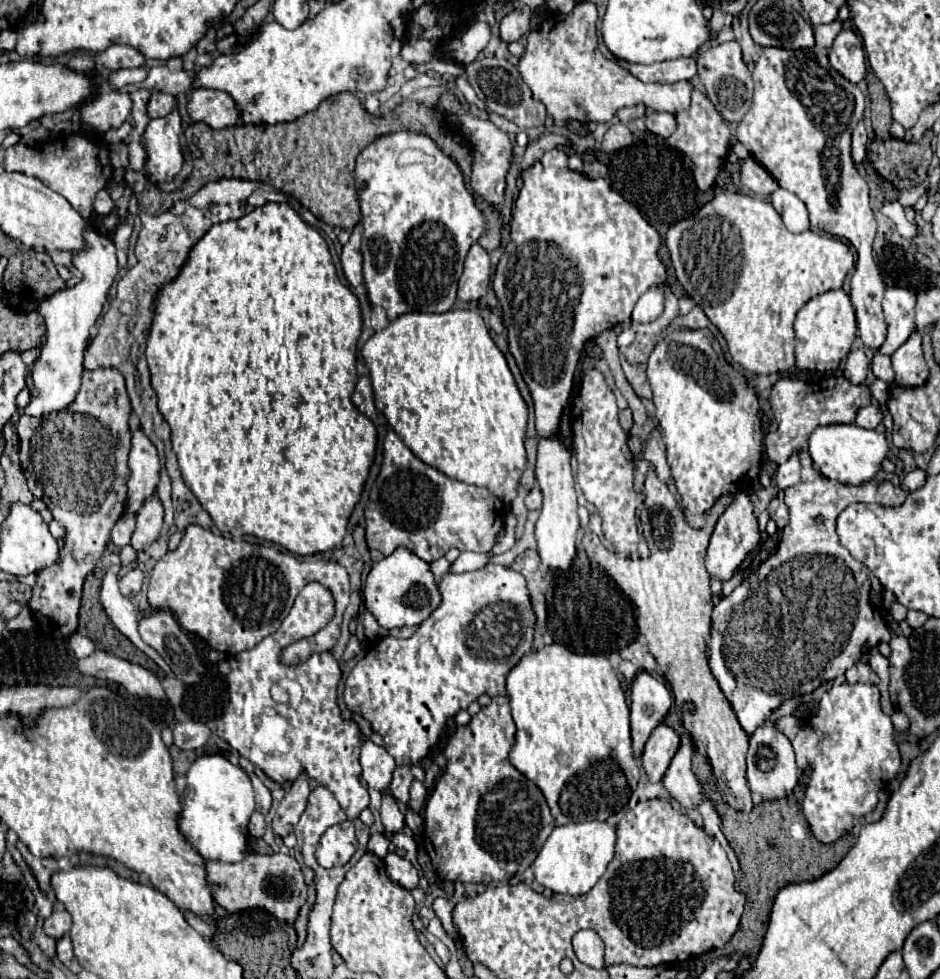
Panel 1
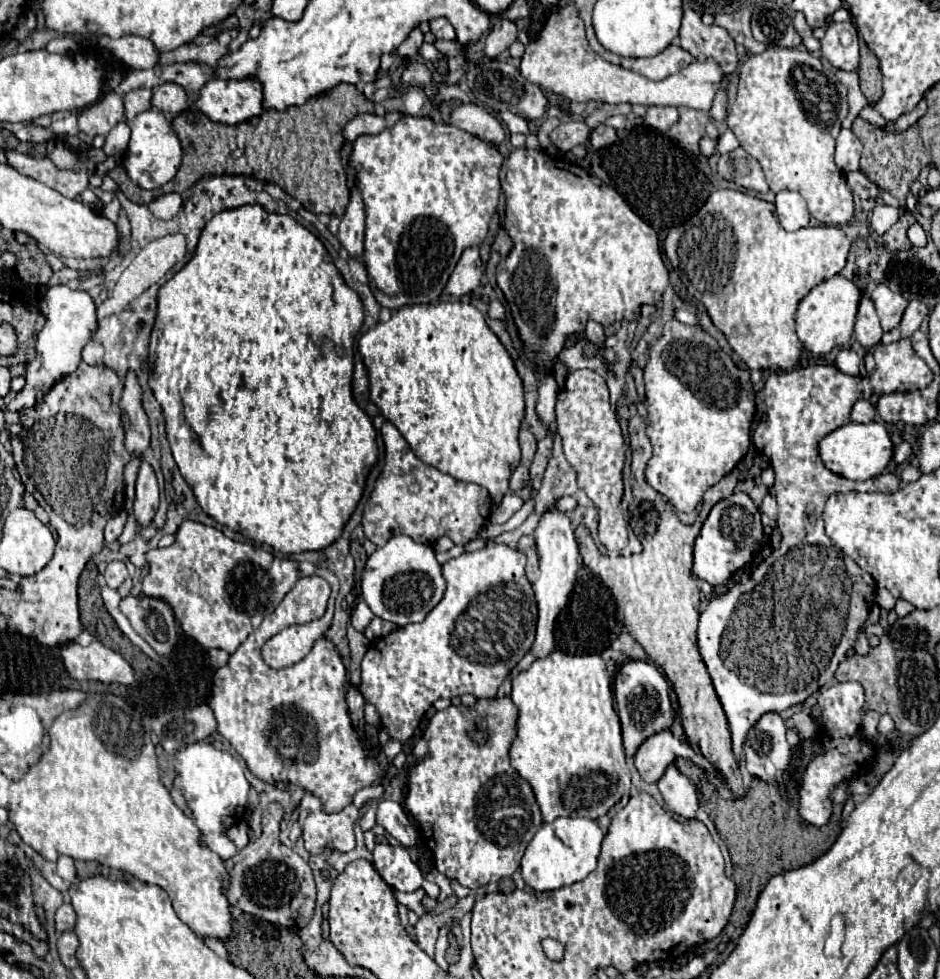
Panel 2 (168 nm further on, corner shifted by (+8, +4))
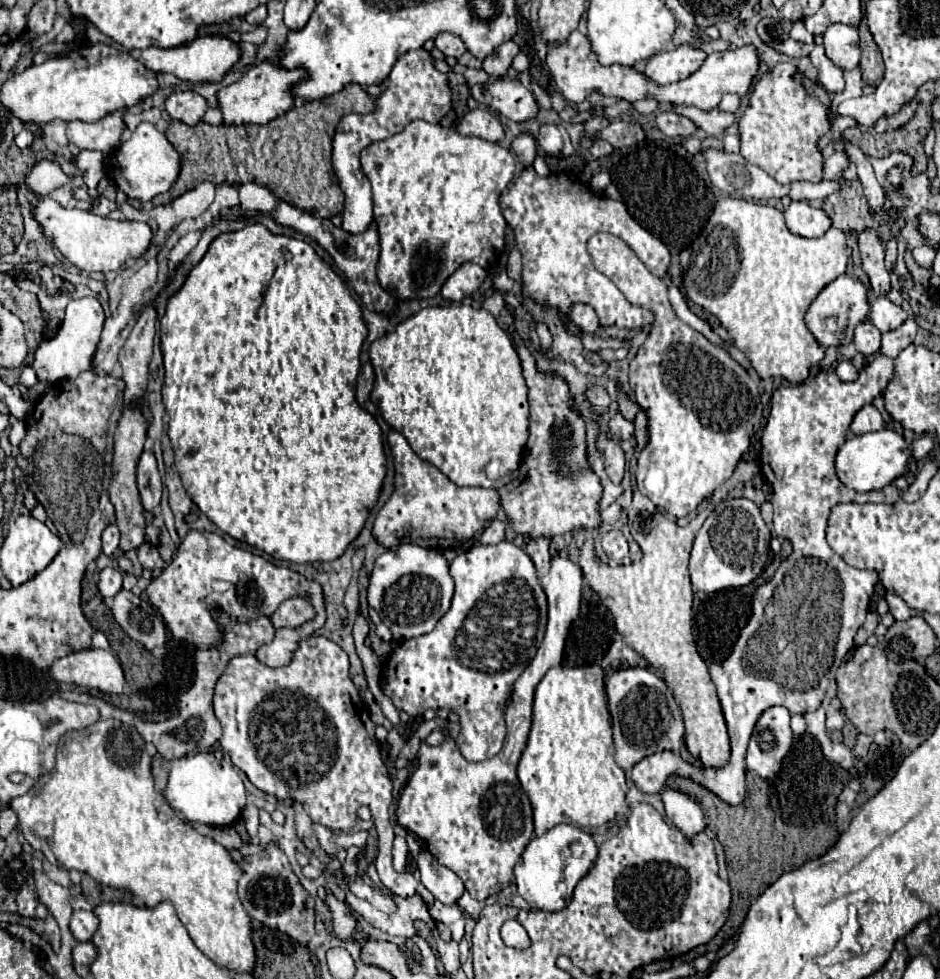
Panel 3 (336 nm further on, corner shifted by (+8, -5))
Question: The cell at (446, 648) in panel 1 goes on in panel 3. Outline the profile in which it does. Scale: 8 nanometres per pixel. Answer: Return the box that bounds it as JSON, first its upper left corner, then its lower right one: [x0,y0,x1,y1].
[383,540,545,762]

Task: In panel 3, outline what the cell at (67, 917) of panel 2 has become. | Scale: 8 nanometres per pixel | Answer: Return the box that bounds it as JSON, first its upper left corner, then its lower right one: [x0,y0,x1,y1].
[69,910,97,942]

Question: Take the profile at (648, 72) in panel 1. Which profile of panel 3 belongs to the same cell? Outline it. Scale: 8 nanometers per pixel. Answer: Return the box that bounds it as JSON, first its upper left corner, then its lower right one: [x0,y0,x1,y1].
[641,46,707,84]

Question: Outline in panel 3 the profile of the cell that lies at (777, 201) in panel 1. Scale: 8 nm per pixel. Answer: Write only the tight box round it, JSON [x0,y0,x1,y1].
[783,200,831,238]

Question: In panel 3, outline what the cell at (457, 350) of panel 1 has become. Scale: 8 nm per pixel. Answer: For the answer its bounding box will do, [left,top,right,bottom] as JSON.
[369,304,529,488]

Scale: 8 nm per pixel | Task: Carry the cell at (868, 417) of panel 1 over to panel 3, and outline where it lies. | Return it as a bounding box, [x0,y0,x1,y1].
[851,404,883,434]

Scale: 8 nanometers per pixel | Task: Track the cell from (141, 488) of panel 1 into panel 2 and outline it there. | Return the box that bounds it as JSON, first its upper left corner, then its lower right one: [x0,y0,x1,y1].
[121,371,149,457]

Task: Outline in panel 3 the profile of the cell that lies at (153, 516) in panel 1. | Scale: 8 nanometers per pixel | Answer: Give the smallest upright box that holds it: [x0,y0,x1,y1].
[137,452,161,512]

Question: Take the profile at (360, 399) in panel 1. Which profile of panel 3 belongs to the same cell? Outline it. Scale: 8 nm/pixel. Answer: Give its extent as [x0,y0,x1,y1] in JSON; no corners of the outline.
[357,362,373,404]

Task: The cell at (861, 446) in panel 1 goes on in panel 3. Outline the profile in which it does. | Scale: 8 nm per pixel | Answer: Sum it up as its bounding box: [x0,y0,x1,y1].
[835,430,909,492]

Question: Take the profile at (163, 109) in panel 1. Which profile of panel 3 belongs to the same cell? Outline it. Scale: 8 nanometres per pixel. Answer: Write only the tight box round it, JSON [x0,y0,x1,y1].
[165,90,207,126]

